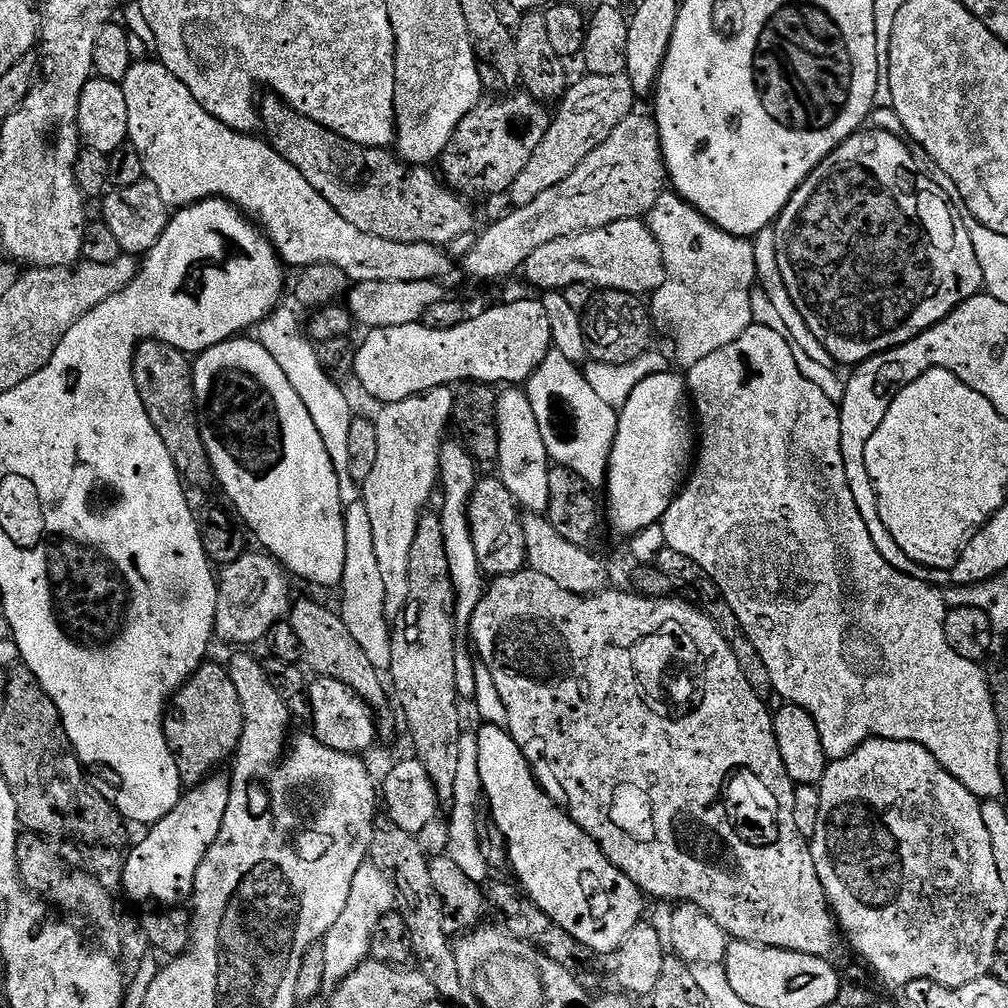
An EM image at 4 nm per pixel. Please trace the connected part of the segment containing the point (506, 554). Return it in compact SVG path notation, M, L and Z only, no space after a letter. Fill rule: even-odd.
M495 475L477 479L468 503L468 521L474 538L480 568L485 577L509 576L525 571L526 534L522 530L522 512L506 486Z

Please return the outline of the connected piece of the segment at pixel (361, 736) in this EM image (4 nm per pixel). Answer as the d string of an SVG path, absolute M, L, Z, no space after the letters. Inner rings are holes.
M316 676L307 685L308 708L312 712L312 728L317 740L321 740L330 750L345 752L351 756L365 754L378 741L378 720L374 709L363 700L350 686L334 678Z

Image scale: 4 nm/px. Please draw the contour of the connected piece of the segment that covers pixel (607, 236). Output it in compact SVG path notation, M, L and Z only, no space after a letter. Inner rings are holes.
M643 219L619 220L598 230L554 238L554 242L538 246L538 250L526 258L522 276L544 292L555 292L575 284L588 284L593 290L618 290L644 298L655 292L664 280L662 246L658 246L658 238L654 238Z

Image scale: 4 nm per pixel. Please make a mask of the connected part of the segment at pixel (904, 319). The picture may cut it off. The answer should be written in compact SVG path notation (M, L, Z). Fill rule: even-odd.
M878 128L855 132L850 138L842 141L800 183L798 190L794 190L790 202L786 202L786 206L776 217L774 229L778 268L781 271L782 280L786 284L786 290L789 291L798 313L802 314L802 318L805 319L810 333L826 348L833 356L835 363L840 366L841 364L849 364L849 366L863 364L871 356L877 356L900 344L910 342L916 336L921 336L927 328L932 328L938 321L946 319L962 302L966 302L972 296L981 295L982 289L985 287L982 268L974 252L974 243L963 224L963 218L960 217L959 211L948 200L942 187L936 186L935 182L928 177L927 172L916 160L913 149L901 137Z

